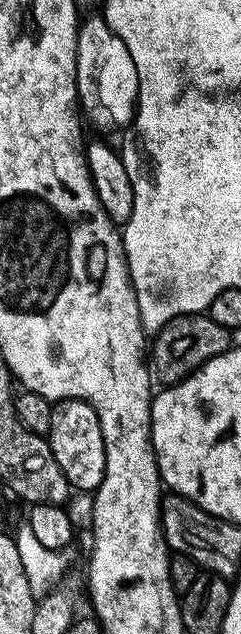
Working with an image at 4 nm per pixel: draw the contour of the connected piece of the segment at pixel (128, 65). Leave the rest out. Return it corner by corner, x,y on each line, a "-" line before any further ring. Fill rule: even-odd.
92,16
76,35
76,96
83,113
100,130
131,127
138,109
140,77
138,68
122,40
103,17

